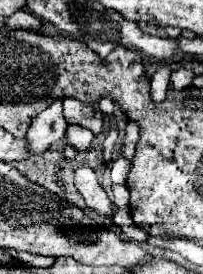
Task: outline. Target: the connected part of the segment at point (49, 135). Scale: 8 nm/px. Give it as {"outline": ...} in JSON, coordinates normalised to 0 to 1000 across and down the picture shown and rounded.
{"outline":[[[266,365],[217,409],[158,438],[138,467],[138,547],[158,562],[217,562],[276,511],[315,504],[335,445],[305,423],[305,365]]]}

